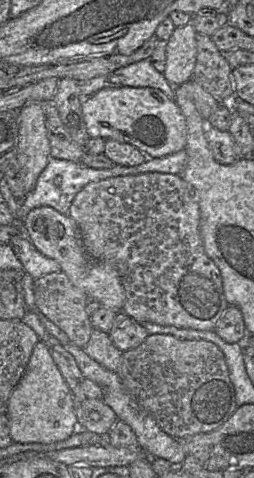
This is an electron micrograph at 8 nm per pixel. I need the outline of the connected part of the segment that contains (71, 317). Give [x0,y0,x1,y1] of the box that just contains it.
[34,271,93,349]

